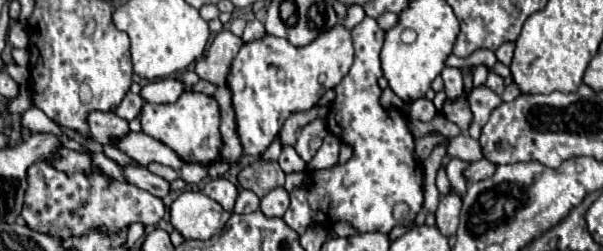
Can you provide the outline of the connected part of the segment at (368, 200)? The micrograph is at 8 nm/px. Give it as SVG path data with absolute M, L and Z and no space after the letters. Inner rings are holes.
M365 17L351 31L351 35L353 35L353 47L355 47L355 63L351 65L349 73L341 79L341 83L335 87L337 97L325 121L333 135L337 135L341 141L353 147L353 157L347 163L331 169L309 171L301 187L291 191L291 205L283 215L283 221L299 235L303 235L309 229L309 223L321 223L323 227L331 227L337 221L351 223L359 233L369 233L369 231L389 233L393 227L407 225L409 221L413 221L423 207L423 167L413 155L413 137L407 129L407 117L395 109L385 111L379 105L379 95L381 95L381 89L377 85L377 79L381 77L379 53L385 43L385 31L379 27L377 19ZM397 201L405 201L411 207L411 213L407 215L405 221L393 219L393 205Z

